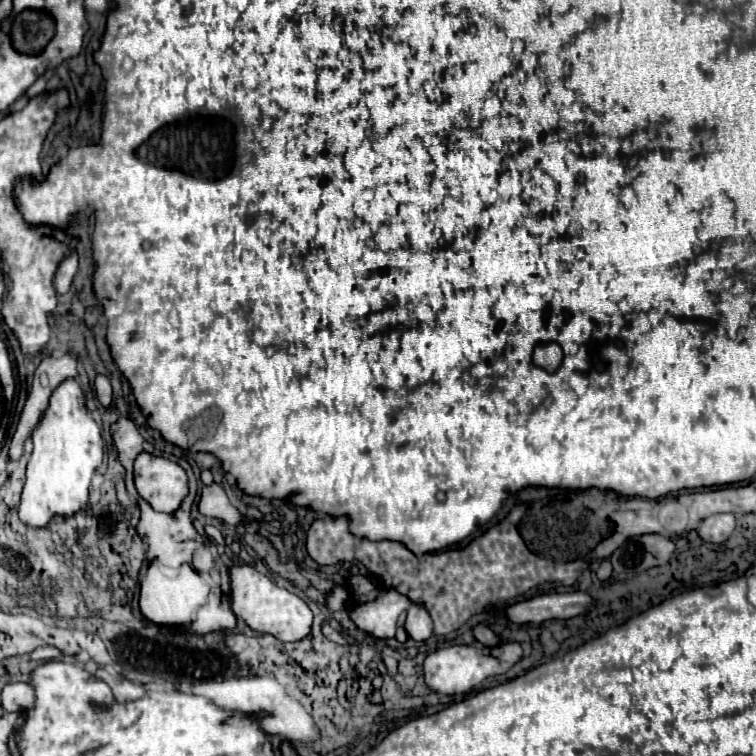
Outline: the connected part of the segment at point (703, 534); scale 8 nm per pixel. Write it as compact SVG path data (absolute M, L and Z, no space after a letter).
M714 514L700 522L698 534L702 540L712 544L724 544L736 528L734 514Z

